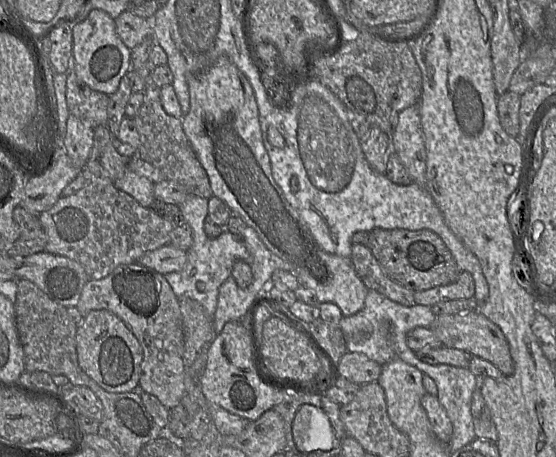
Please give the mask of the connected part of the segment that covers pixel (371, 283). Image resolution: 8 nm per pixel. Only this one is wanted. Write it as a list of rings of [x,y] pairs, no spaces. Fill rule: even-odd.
[[[352,244],[350,258],[357,275],[369,290],[404,306],[415,305],[415,291],[391,280],[366,245]]]

